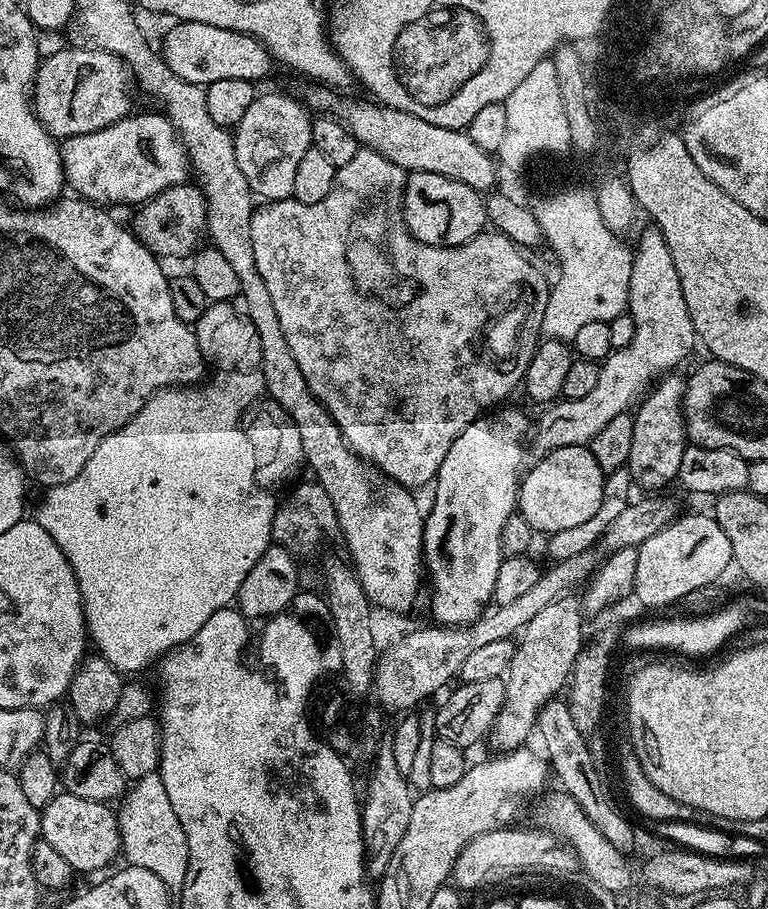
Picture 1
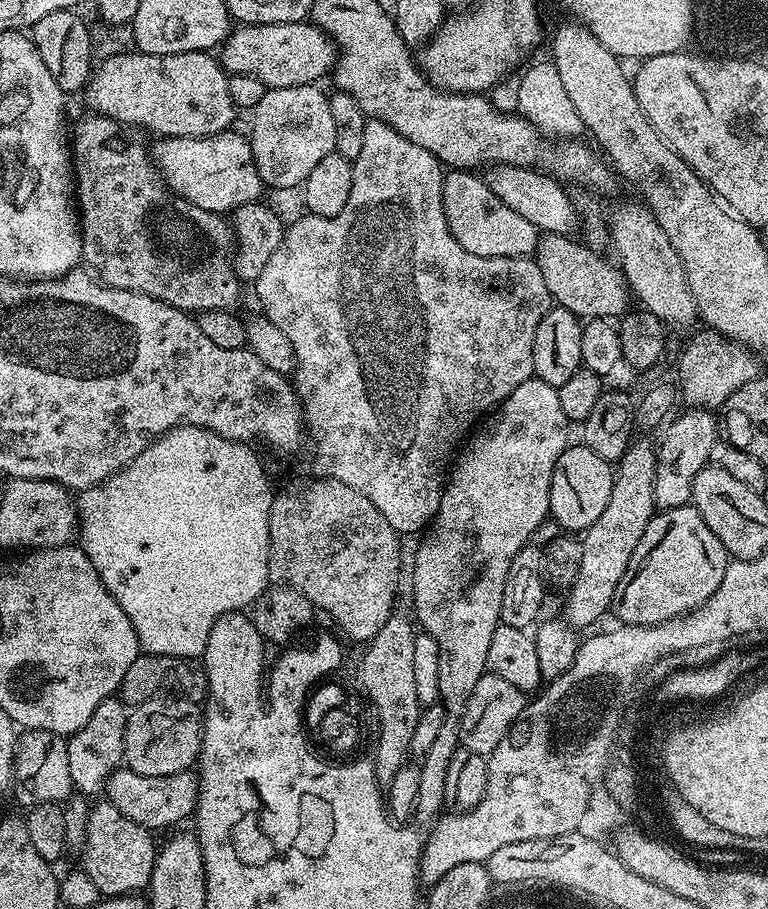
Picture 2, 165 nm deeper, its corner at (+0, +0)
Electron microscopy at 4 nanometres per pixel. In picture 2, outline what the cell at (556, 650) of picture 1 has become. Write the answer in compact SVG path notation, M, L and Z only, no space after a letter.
M633 439L632 445L618 462L614 472L610 502L606 502L606 510L598 514L598 522L594 522L583 533L580 540L582 558L578 566L577 576L567 589L568 605L563 615L569 624L577 630L583 630L592 624L603 612L607 613L612 606L612 599L618 590L618 582L622 582L622 574L626 574L626 566L630 566L630 558L642 542L642 534L646 534L646 526L650 526L657 507L654 500L654 478L657 461L657 449L648 440Z

